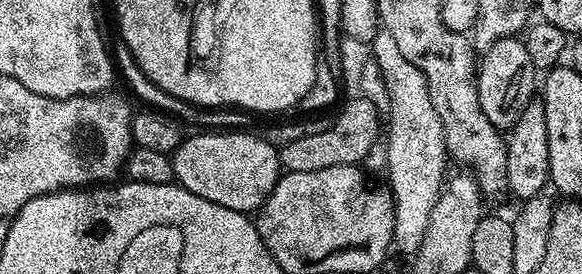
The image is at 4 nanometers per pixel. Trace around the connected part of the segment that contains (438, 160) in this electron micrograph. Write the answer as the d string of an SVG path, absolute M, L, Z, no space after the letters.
M377 30L370 49L372 60L386 84L388 98L388 136L384 138L384 147L388 186L395 200L393 247L407 256L414 256L421 248L430 214L446 182L444 168L448 165L448 157L444 129L430 101L424 73L399 51L390 31Z

